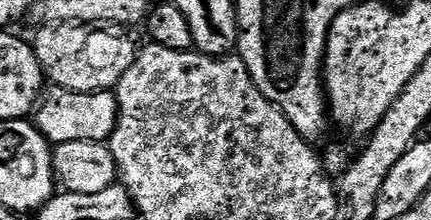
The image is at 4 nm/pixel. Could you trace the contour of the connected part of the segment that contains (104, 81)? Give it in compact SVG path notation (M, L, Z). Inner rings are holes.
M54 22L42 25L40 29L37 39L32 39L31 45L37 51L41 73L48 81L49 78L53 81L54 87L71 92L94 94L100 90L113 90L139 53L139 42L129 35L132 33L124 26L99 26L92 22Z

